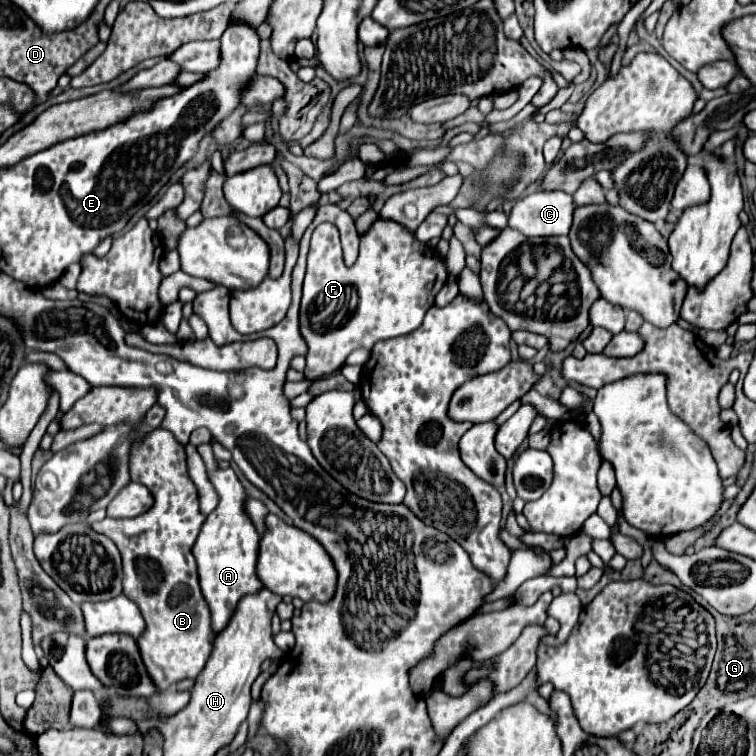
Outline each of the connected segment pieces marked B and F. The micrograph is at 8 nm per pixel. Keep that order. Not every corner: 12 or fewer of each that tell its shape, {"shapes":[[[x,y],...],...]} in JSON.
{"shapes":[[[156,429],[130,477],[154,507],[92,529],[122,555],[138,649],[162,693],[212,653],[186,449]],[[378,219],[346,267],[337,227],[310,241],[308,345],[290,399],[354,349],[422,325],[448,279]]]}

